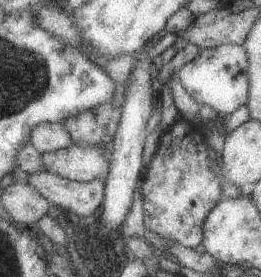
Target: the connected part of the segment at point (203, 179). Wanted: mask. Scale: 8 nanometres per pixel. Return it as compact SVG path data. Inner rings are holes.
M198 114L197 121L178 120L161 137L160 148L143 182L146 228L190 248L203 244L207 218L225 198L223 174L212 168L212 164L219 163L218 155L208 142L208 130L214 129L227 133L222 117L203 121Z

